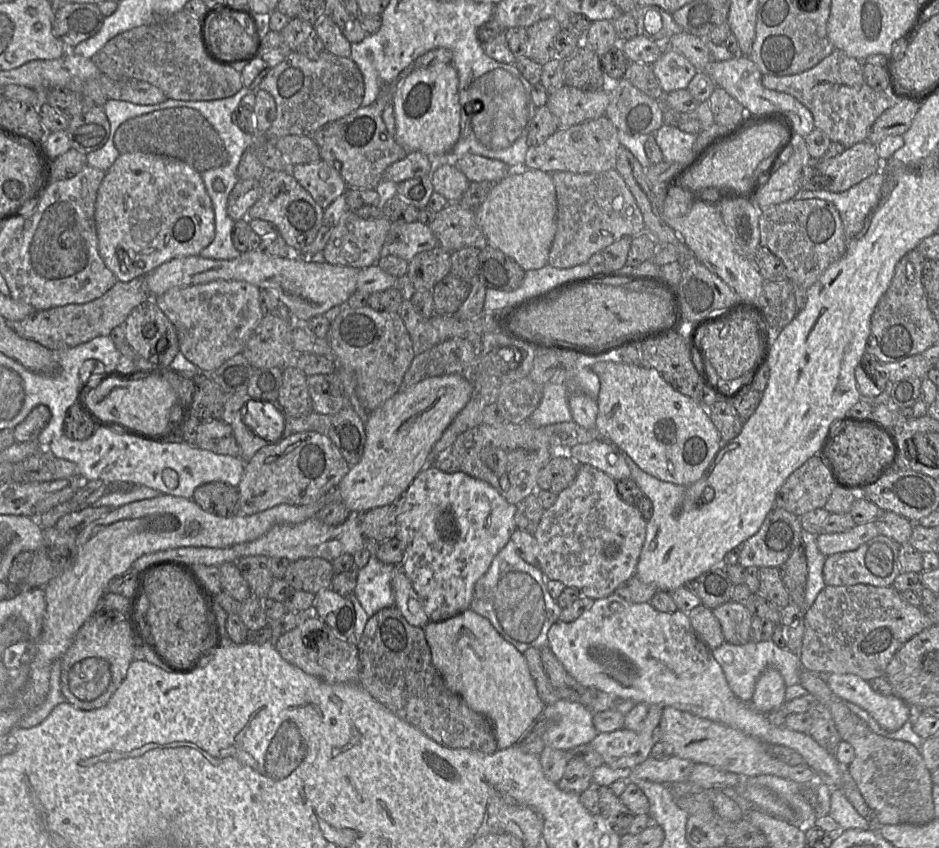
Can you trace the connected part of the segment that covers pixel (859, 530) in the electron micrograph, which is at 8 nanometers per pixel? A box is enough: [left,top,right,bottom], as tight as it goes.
[816,521,879,556]

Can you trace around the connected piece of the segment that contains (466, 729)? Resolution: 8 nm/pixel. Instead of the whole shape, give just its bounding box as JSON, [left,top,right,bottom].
[357,606,498,754]

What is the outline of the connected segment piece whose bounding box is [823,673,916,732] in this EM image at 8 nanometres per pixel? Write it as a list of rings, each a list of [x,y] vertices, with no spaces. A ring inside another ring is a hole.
[[[833,673],[823,676],[834,694],[866,710],[887,731],[900,729],[916,715],[916,710],[904,700],[894,694],[876,693],[869,681],[857,675]]]

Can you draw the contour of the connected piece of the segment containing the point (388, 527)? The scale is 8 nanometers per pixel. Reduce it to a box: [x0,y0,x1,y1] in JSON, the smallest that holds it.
[360,505,397,542]

